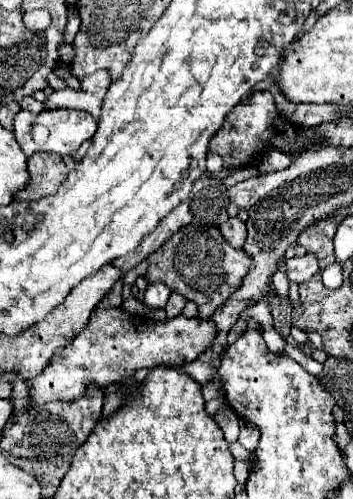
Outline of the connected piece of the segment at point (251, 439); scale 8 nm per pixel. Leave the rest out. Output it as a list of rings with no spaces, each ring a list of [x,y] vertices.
[[[242,422],[242,424],[240,424],[240,438],[238,438],[238,442],[240,442],[248,452],[254,452],[256,446],[258,446],[258,440],[260,440],[260,430],[256,430],[254,424]]]

